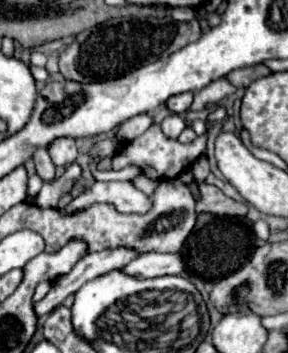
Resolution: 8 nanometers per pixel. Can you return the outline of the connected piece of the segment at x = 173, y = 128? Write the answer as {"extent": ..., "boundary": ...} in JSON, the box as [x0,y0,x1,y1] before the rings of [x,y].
{"extent":[160,113,186,139],"boundary":[[[170,113],[170,115],[160,123],[160,127],[162,127],[162,131],[164,131],[166,137],[178,139],[178,135],[180,135],[180,133],[184,131],[184,127],[186,127],[186,121],[184,121],[180,115]]]}

